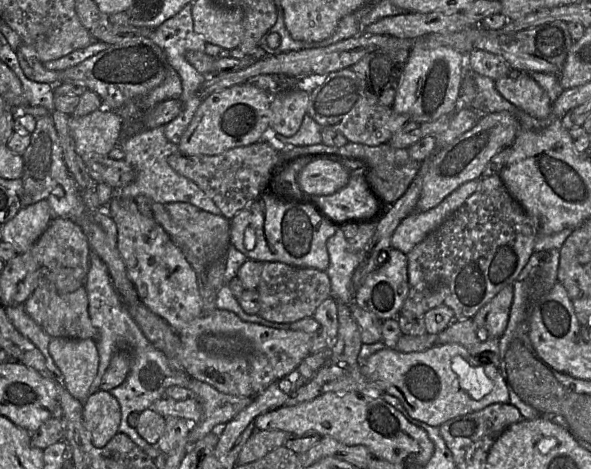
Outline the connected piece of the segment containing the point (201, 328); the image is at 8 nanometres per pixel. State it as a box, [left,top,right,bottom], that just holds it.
[177,308,310,398]

